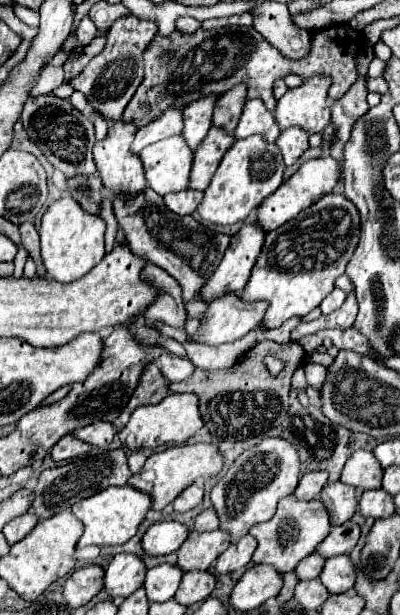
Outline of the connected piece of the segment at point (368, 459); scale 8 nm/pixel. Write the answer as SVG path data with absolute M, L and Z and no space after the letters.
M369 450L353 452L341 472L341 482L355 486L357 490L381 488L381 478L383 478L383 468L377 462L375 454Z

